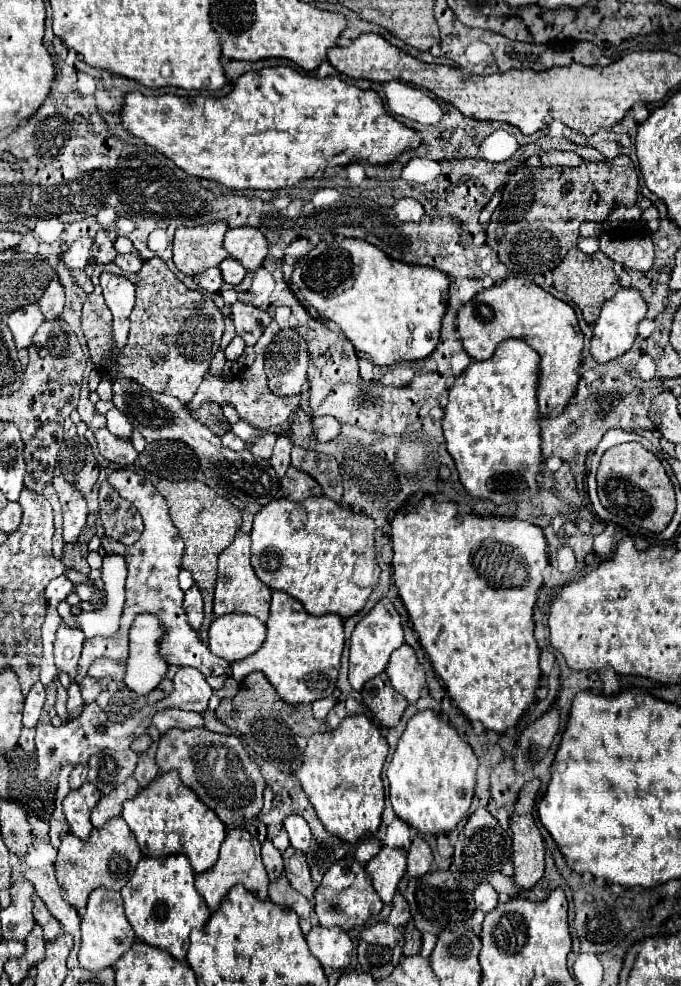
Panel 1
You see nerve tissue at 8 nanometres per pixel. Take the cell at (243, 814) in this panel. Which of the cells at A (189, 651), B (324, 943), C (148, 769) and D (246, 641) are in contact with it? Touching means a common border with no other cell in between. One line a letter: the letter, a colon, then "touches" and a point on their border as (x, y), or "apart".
A: apart
B: apart
C: touches (155, 757)
D: apart

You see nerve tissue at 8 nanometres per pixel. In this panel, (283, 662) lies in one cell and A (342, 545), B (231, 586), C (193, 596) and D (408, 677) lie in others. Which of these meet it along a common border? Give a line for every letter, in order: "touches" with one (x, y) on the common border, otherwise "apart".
A: touches (304, 607)
B: touches (269, 606)
C: apart
D: apart

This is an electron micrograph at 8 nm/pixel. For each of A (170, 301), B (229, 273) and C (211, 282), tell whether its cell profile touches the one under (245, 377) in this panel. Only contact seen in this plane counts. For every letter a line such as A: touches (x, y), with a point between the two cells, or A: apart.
A: touches (197, 388)
B: apart
C: apart

